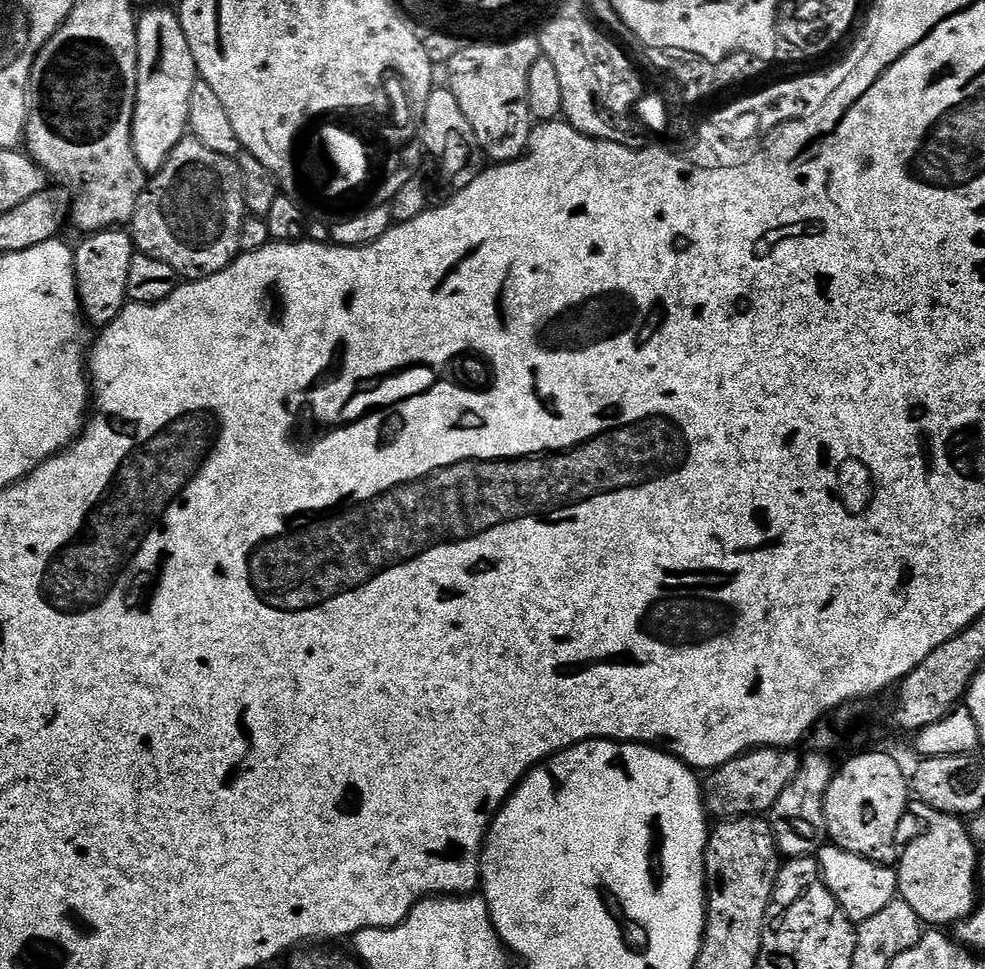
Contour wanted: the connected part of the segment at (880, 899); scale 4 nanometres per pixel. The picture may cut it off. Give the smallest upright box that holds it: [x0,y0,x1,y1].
[818,843,897,926]

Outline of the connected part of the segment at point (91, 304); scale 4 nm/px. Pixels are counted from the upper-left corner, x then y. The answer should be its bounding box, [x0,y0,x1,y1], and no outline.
[74,227,134,326]

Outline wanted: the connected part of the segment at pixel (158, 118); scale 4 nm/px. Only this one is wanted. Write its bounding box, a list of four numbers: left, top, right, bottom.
[132,8,198,174]

